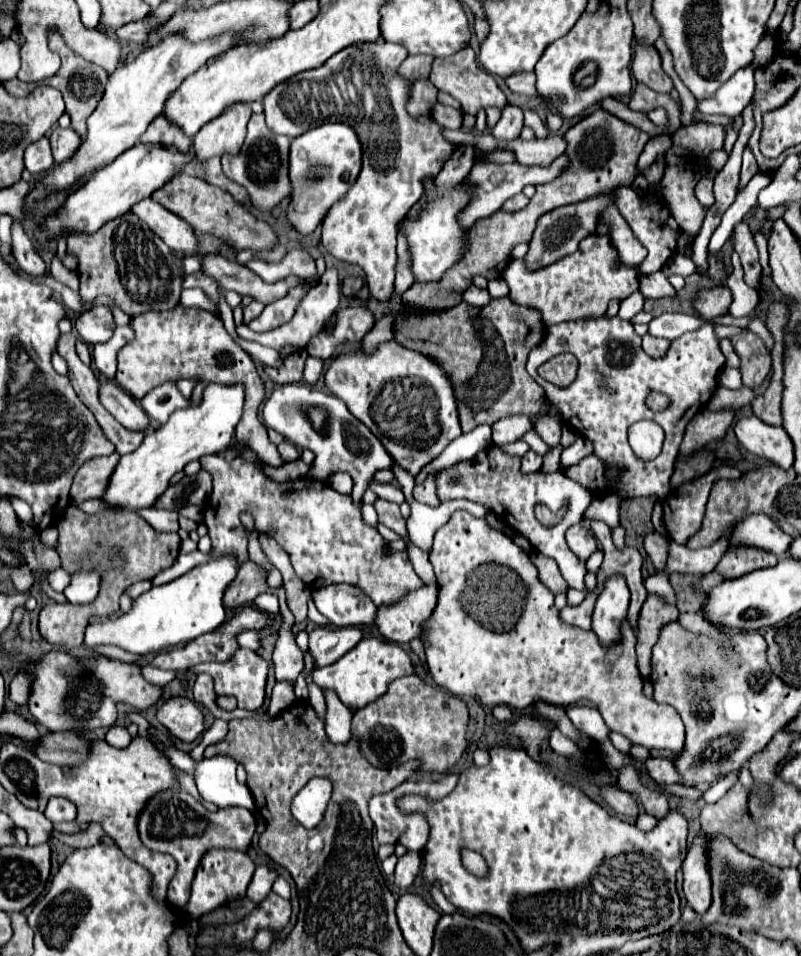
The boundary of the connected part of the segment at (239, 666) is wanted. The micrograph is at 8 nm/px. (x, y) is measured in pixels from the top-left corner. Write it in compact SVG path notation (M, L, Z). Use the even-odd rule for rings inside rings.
M240 648L234 662L206 662L190 668L190 672L210 674L214 680L214 692L218 696L234 696L242 710L258 710L264 702L268 664L252 650Z

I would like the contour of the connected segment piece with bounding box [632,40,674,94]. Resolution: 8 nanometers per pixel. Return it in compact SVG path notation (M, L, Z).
M634 42L634 62L632 62L632 74L638 82L642 82L644 86L656 90L656 92L670 92L672 80L666 76L666 72L662 70L662 60L658 50L654 48L654 44L642 44L642 42Z

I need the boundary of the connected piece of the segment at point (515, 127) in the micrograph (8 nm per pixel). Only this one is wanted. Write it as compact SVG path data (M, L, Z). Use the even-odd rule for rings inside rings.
M508 104L502 110L502 118L492 128L492 136L498 140L514 140L520 136L520 130L524 126L524 114L520 106Z

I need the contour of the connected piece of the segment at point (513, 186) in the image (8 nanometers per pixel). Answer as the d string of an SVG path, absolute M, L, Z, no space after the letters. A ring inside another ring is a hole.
M562 154L560 158L554 160L554 164L550 168L530 168L530 166L522 166L518 162L514 164L486 164L486 162L476 162L472 172L466 176L466 182L472 182L474 188L474 198L470 202L470 206L460 214L460 222L462 226L470 228L472 222L476 222L478 218L486 218L486 216L492 216L494 212L498 212L502 208L502 204L520 194L524 190L524 186L536 186L536 184L542 184L542 182L550 182L554 176L558 176L562 172L562 166L566 166L566 156Z

